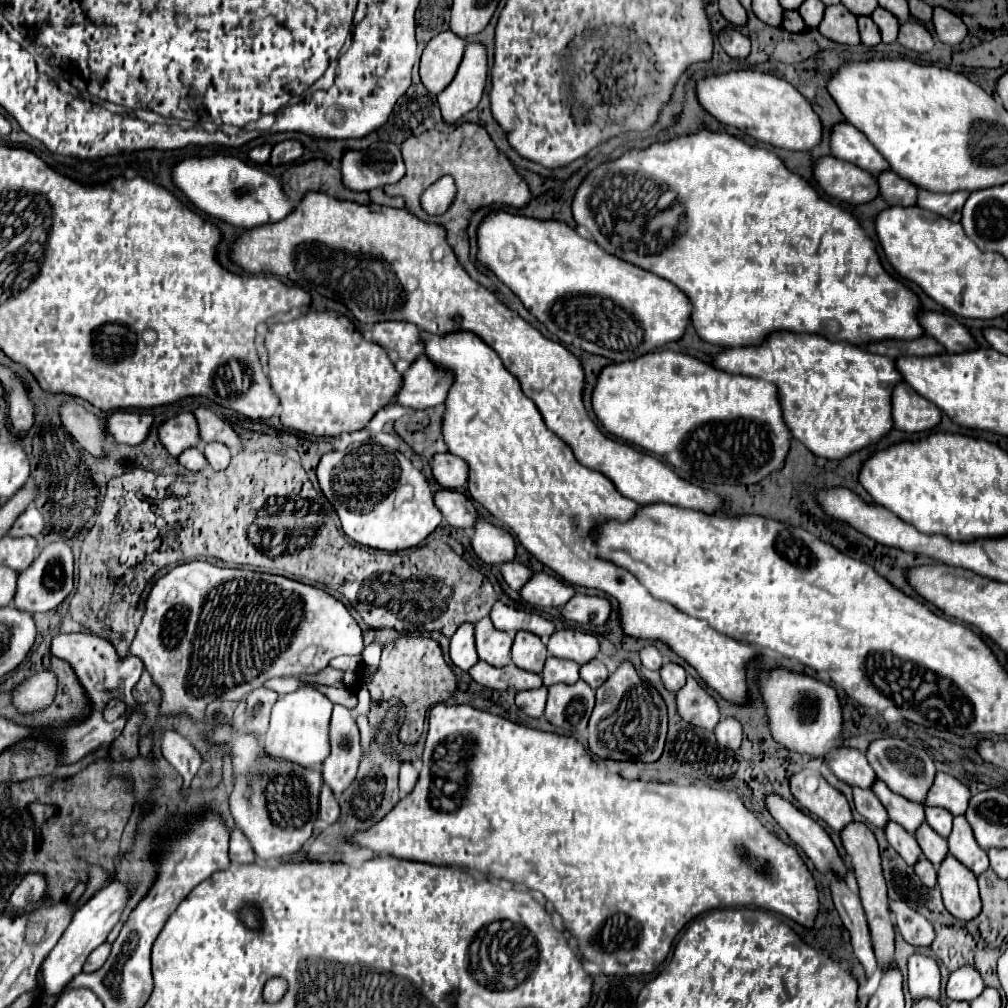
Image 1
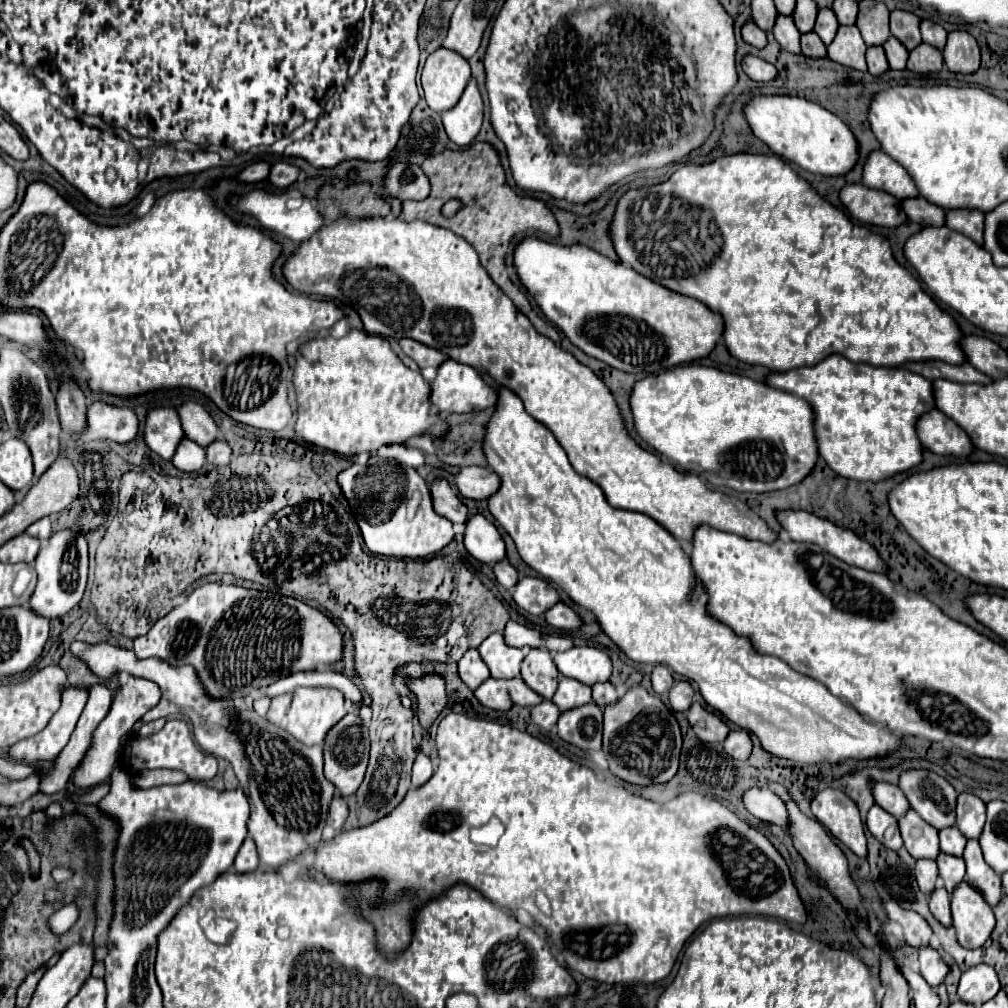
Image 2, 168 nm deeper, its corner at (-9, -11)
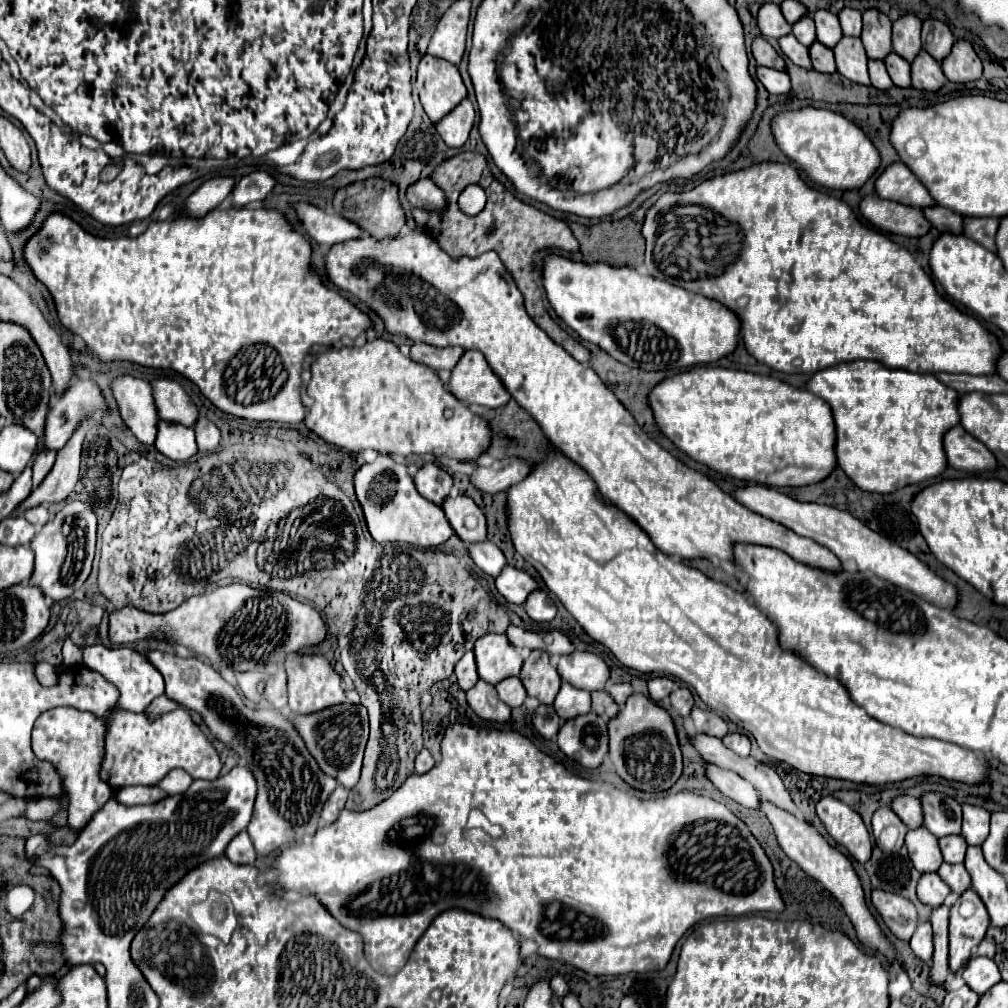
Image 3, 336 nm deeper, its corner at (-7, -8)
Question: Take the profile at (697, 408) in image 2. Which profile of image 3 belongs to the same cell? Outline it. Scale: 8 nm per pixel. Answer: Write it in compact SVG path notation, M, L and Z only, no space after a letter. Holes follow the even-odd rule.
M694 367L658 383L650 393L660 431L694 461L746 483L770 487L802 487L826 479L836 467L836 425L832 409L806 389L792 387L780 379L734 371L724 367Z

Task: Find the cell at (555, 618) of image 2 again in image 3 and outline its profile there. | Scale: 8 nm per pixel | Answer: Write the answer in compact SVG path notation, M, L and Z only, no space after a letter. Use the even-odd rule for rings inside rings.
M534 589L532 595L528 595L528 601L524 603L524 609L526 609L528 617L538 621L538 623L552 621L554 615L556 615L554 601L548 597L548 593L544 589Z

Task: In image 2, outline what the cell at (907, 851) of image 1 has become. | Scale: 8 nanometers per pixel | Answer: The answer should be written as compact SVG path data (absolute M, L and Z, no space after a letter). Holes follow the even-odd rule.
M916 860L916 882L920 886L922 892L926 892L926 896L936 888L936 880L938 880L938 868L934 860Z

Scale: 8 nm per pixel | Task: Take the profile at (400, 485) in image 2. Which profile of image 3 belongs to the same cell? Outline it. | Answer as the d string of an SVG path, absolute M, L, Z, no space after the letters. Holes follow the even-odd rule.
M380 455L374 463L362 465L354 475L354 487L366 515L368 531L378 543L410 543L418 547L436 547L448 541L448 537L454 533L444 511L436 503L420 497L406 467L396 463L390 455Z

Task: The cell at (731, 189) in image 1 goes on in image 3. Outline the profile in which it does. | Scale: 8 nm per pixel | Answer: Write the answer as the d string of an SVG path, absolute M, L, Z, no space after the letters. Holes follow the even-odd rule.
M758 163L742 171L726 173L704 181L686 193L664 193L644 219L642 235L646 239L646 259L644 265L652 277L660 277L668 283L680 285L688 291L700 293L708 299L716 299L728 309L736 311L742 321L742 341L750 355L774 371L782 373L818 373L822 369L834 367L838 363L850 363L858 359L878 361L892 369L904 369L912 373L968 373L968 375L996 375L996 357L1000 357L1002 347L998 339L986 331L972 315L958 311L950 301L946 301L938 291L934 281L924 273L908 249L892 243L884 233L870 229L860 223L856 213L836 197L806 185L798 171L786 163Z

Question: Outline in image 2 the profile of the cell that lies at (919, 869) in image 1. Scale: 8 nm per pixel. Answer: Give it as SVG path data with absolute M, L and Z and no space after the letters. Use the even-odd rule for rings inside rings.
M936 888L934 894L930 894L930 912L944 924L950 926L952 918L950 918L950 896L944 888Z

